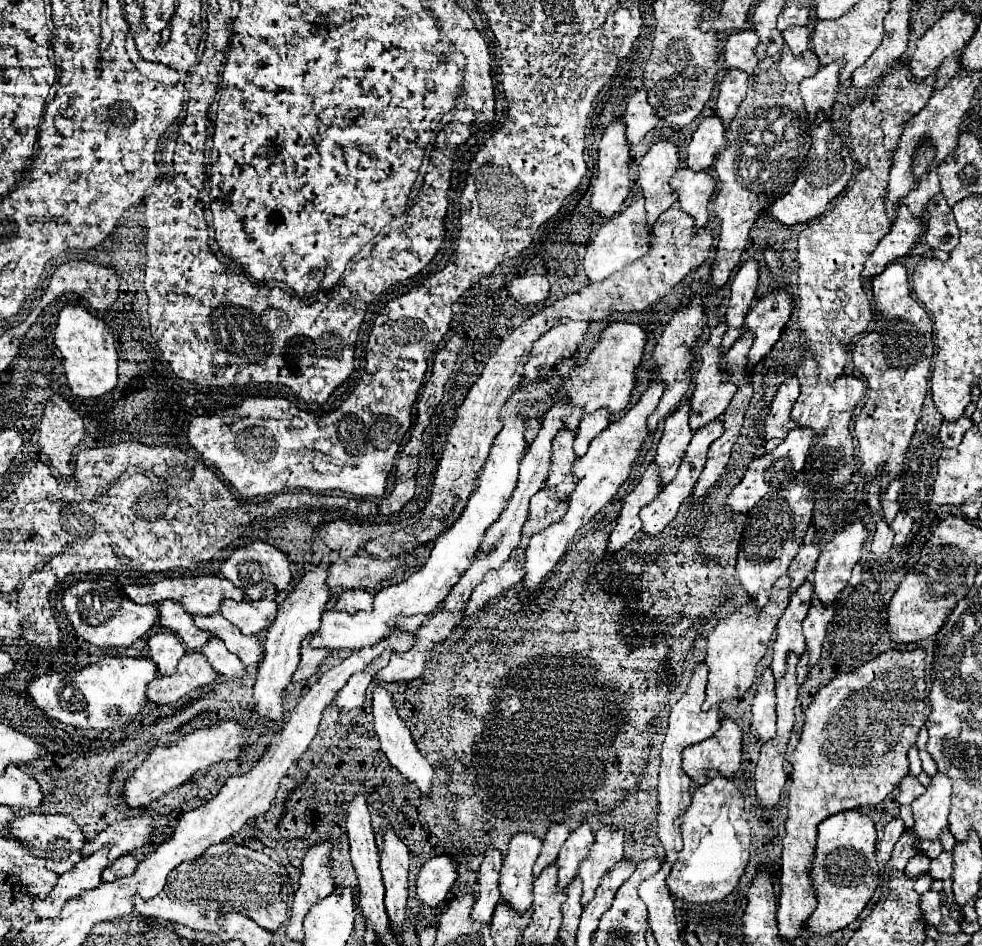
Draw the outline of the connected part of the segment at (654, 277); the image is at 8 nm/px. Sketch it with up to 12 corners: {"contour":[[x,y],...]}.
{"contour":[[671,206],[649,250],[579,290],[579,316],[645,310],[709,258],[711,234]]}

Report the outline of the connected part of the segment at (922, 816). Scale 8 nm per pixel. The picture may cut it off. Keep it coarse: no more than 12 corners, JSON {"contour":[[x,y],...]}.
{"contour":[[935,774],[913,804],[917,838],[939,840],[949,826],[951,780]]}

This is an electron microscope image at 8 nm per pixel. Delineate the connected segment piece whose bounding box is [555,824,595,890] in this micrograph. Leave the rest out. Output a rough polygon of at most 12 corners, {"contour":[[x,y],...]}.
{"contour":[[589,824],[569,834],[555,862],[565,890],[587,858],[595,836]]}

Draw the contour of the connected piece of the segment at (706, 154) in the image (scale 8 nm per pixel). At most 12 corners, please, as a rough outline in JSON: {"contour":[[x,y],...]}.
{"contour":[[717,116],[693,132],[687,168],[707,170],[725,144]]}

